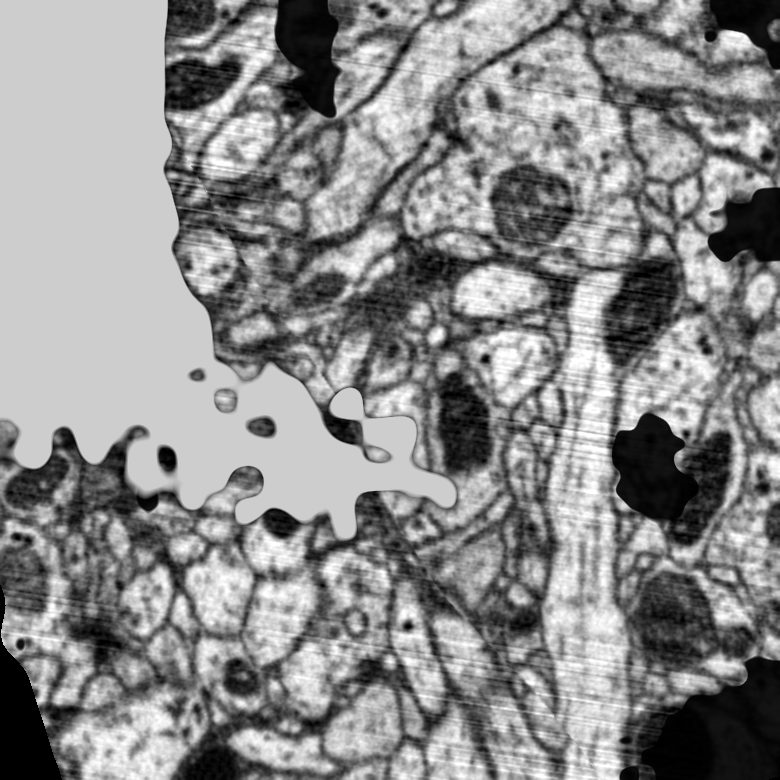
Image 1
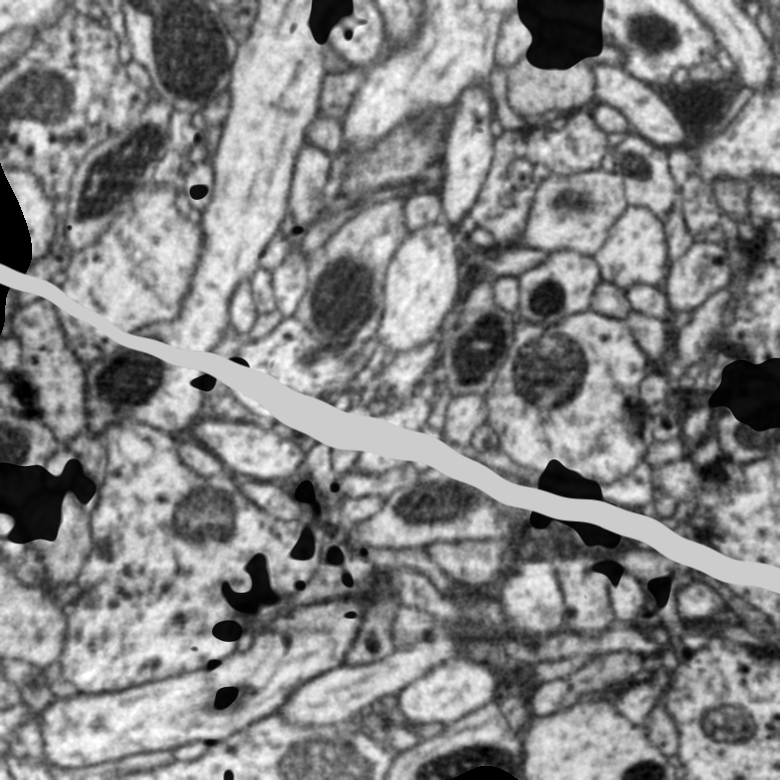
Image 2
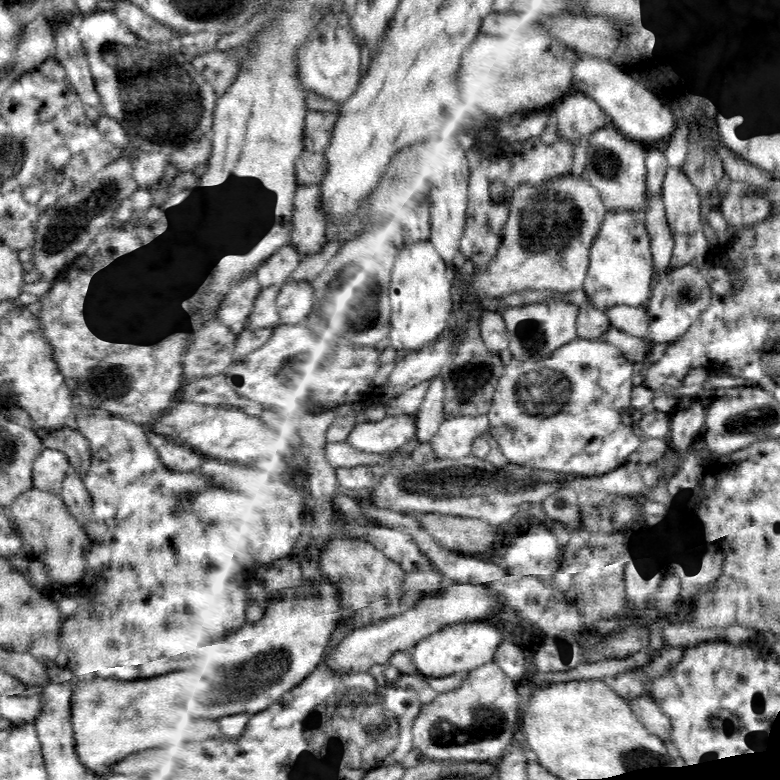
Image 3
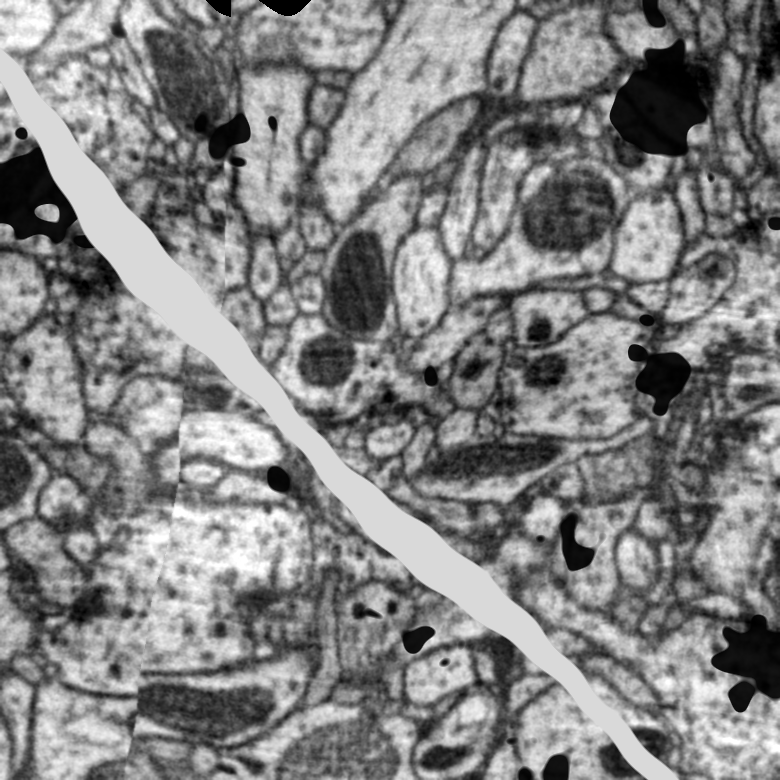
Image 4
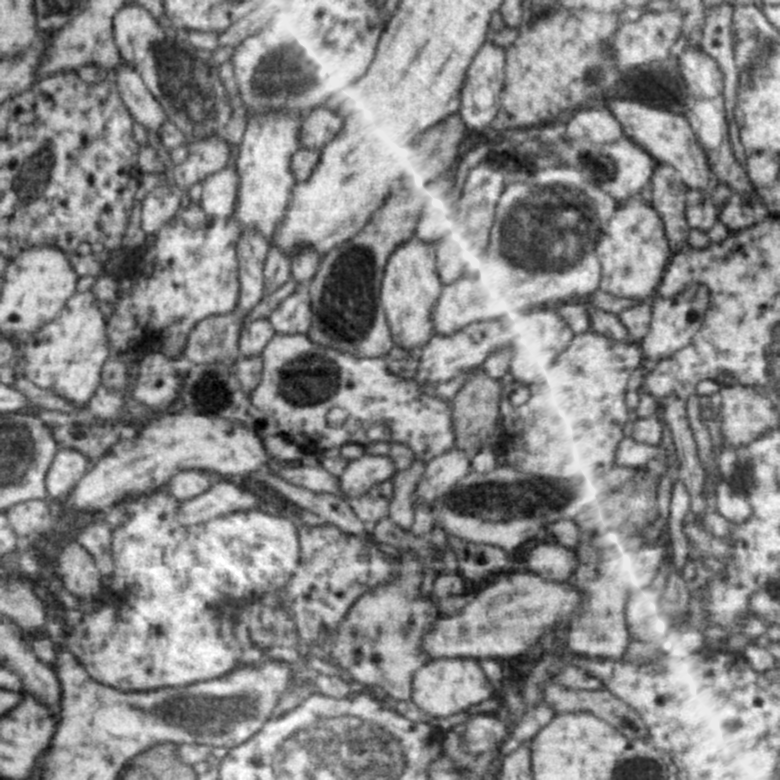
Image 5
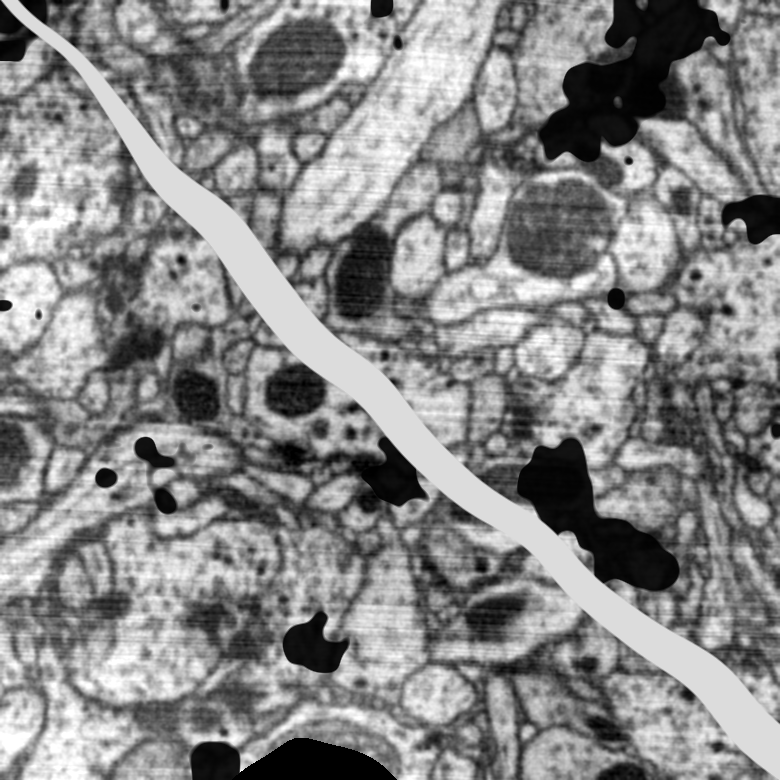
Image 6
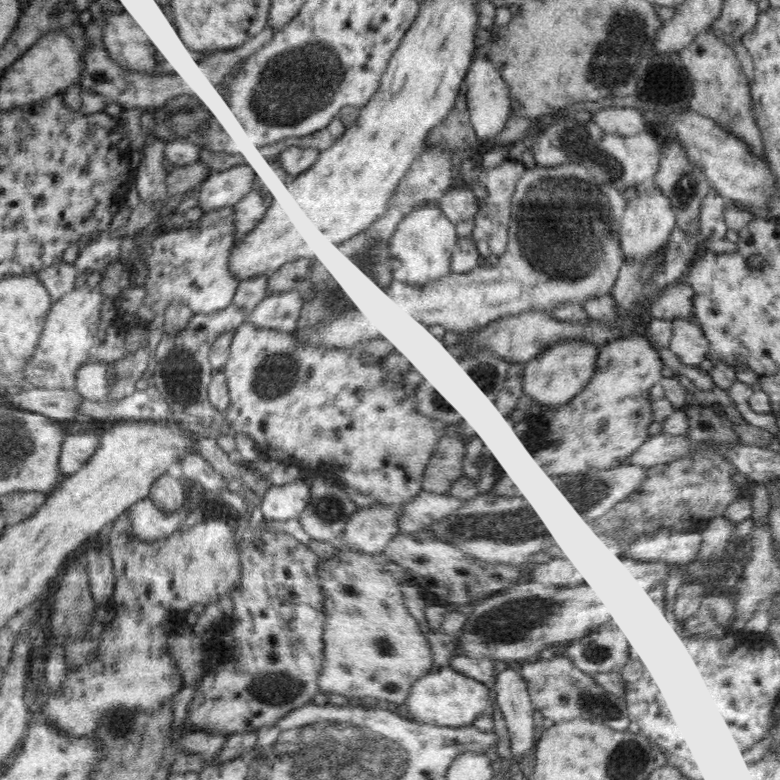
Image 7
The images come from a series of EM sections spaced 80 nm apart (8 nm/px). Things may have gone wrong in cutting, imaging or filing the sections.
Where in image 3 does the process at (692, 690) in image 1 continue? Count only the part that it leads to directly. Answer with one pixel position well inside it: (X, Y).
(148, 30)

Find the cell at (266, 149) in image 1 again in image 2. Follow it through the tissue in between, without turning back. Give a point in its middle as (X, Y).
(462, 686)

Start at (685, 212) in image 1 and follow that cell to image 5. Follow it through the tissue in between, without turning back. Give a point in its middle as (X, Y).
(70, 466)

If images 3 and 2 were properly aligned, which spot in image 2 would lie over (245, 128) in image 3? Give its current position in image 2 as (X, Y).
(259, 91)

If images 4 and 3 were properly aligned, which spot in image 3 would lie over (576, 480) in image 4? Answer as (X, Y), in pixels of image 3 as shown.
(575, 511)

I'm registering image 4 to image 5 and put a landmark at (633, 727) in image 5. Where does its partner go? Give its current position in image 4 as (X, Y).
(638, 698)

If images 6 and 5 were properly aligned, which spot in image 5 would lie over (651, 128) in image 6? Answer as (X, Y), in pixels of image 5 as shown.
(645, 126)

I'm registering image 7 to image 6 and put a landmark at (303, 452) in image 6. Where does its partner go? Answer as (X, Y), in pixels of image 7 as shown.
(269, 443)

